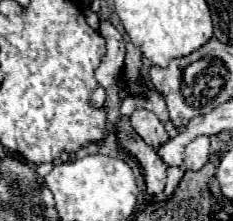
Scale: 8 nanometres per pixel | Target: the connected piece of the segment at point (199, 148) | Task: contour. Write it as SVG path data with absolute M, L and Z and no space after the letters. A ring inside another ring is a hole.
M201 135L185 147L185 169L199 171L209 161L209 137Z

